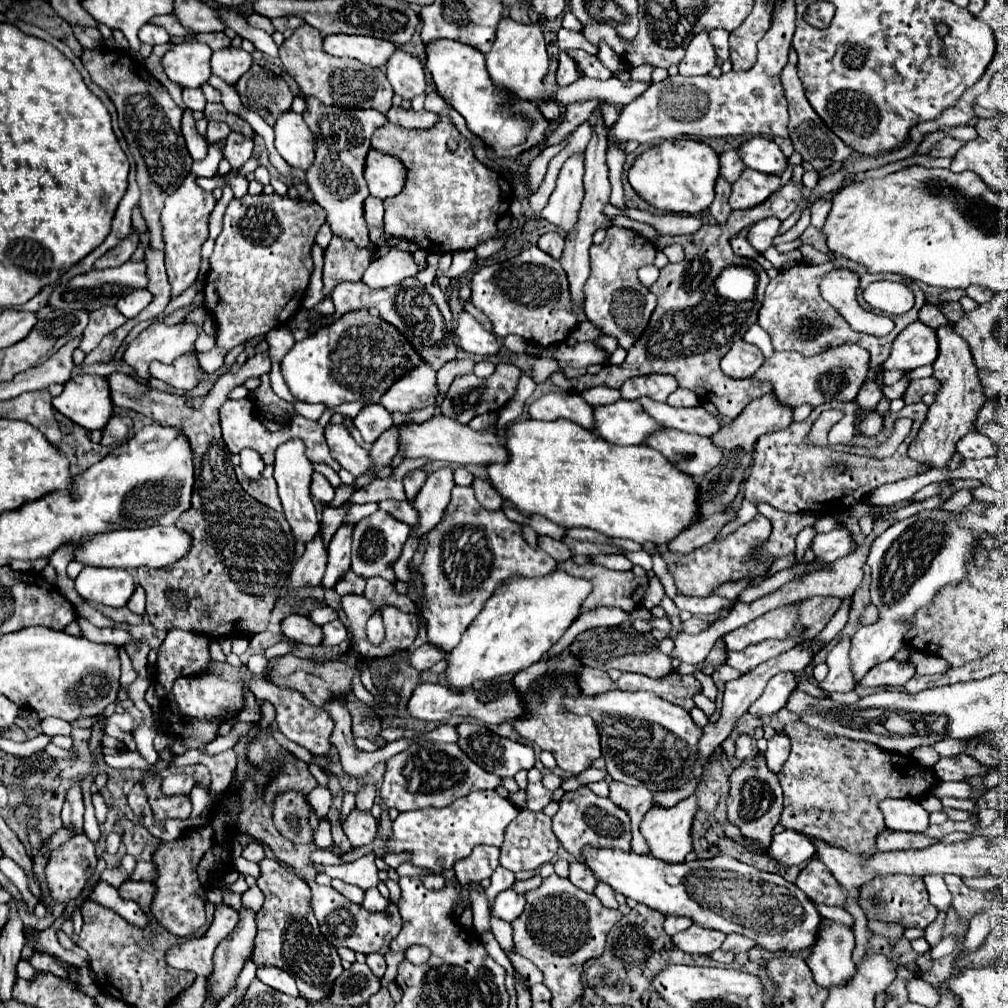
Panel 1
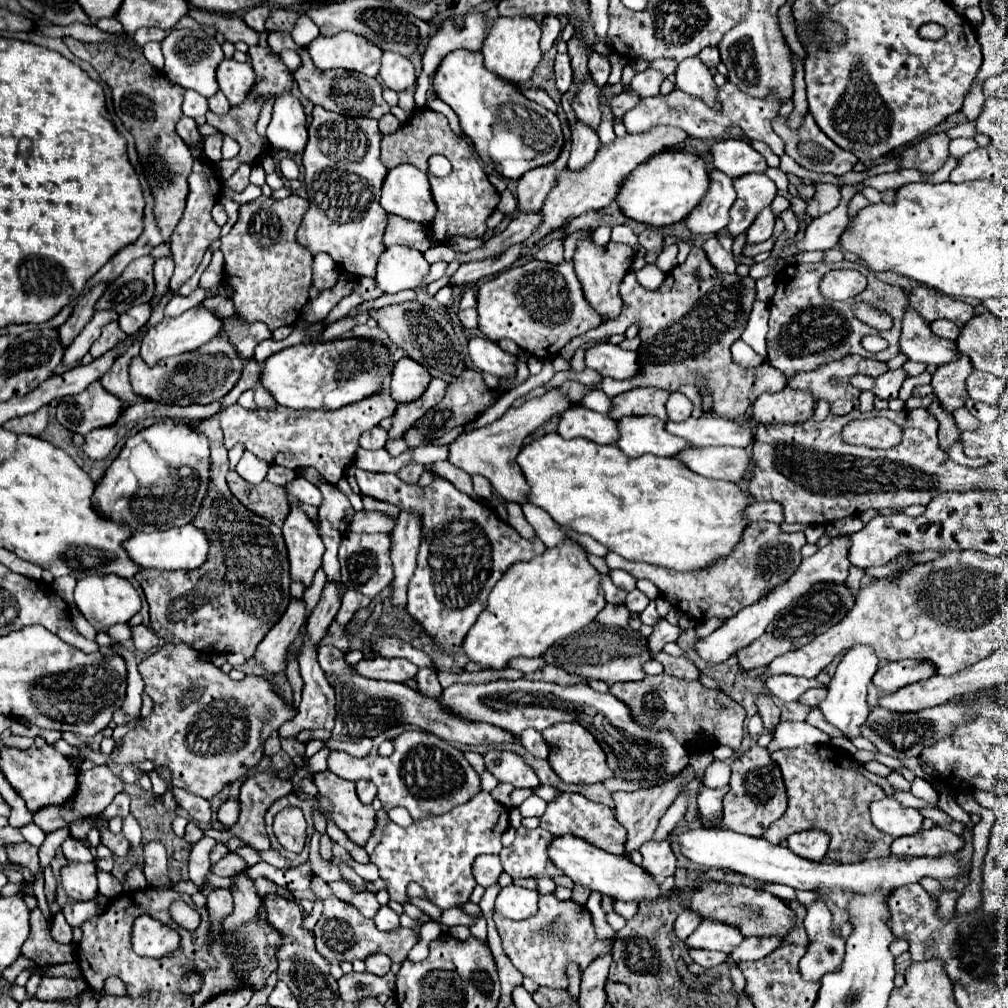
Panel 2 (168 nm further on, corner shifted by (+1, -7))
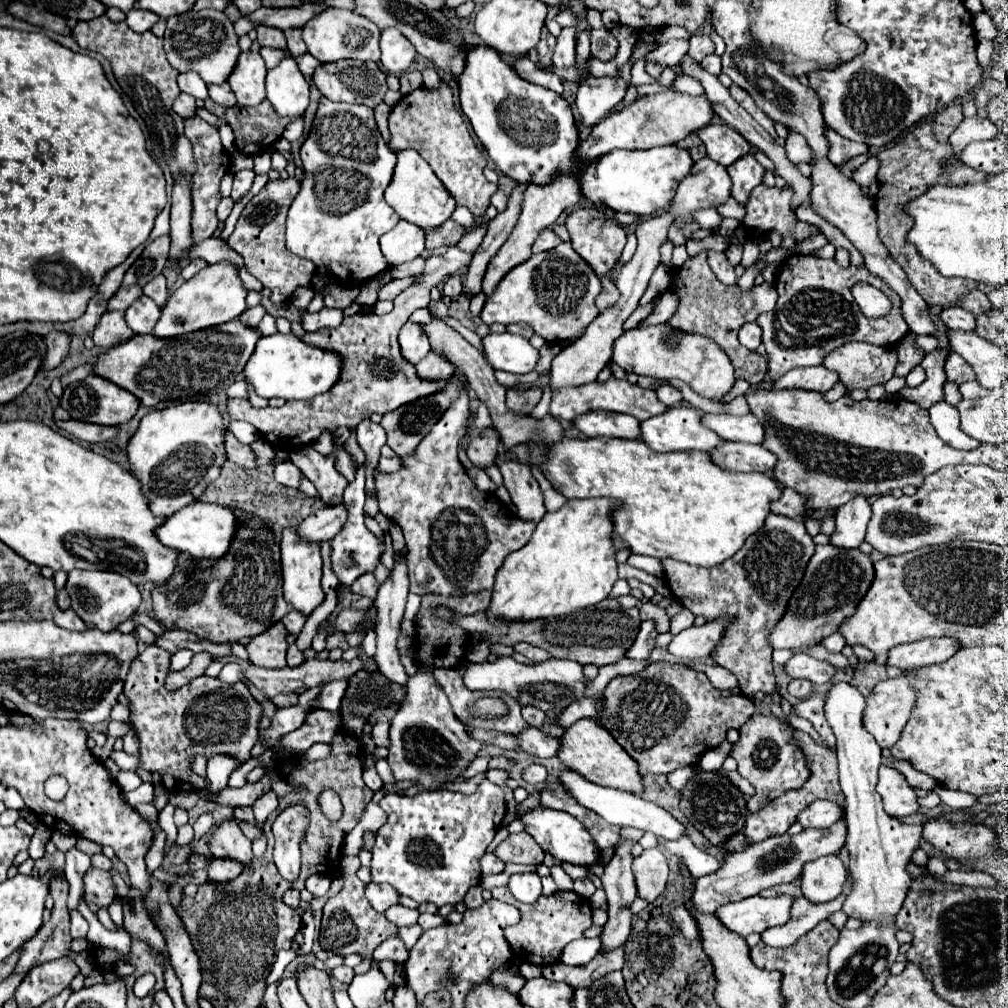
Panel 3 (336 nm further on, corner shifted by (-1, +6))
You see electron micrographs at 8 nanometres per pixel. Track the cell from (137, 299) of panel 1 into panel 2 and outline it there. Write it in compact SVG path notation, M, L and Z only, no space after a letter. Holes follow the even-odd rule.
M140 304L140 306L132 306L130 310L122 312L118 322L120 322L120 328L126 332L126 334L134 334L138 332L150 318L150 304Z

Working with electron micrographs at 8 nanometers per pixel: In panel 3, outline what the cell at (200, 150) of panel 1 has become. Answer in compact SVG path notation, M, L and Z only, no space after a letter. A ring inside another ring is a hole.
M180 93L180 95L176 97L176 101L174 101L174 111L176 111L182 119L194 117L194 113L196 113L196 103L194 103L194 97Z

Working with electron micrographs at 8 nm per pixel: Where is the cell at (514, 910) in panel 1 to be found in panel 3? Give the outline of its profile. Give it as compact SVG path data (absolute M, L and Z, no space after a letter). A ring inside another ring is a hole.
M516 873L510 877L508 887L510 887L512 895L522 903L538 901L538 897L542 895L540 877L536 873Z

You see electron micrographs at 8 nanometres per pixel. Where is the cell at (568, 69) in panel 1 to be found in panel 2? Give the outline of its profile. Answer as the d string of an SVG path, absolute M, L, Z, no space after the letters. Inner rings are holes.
M558 54L556 56L554 72L556 72L556 88L568 88L570 82L572 82L572 68L570 68L568 54Z

